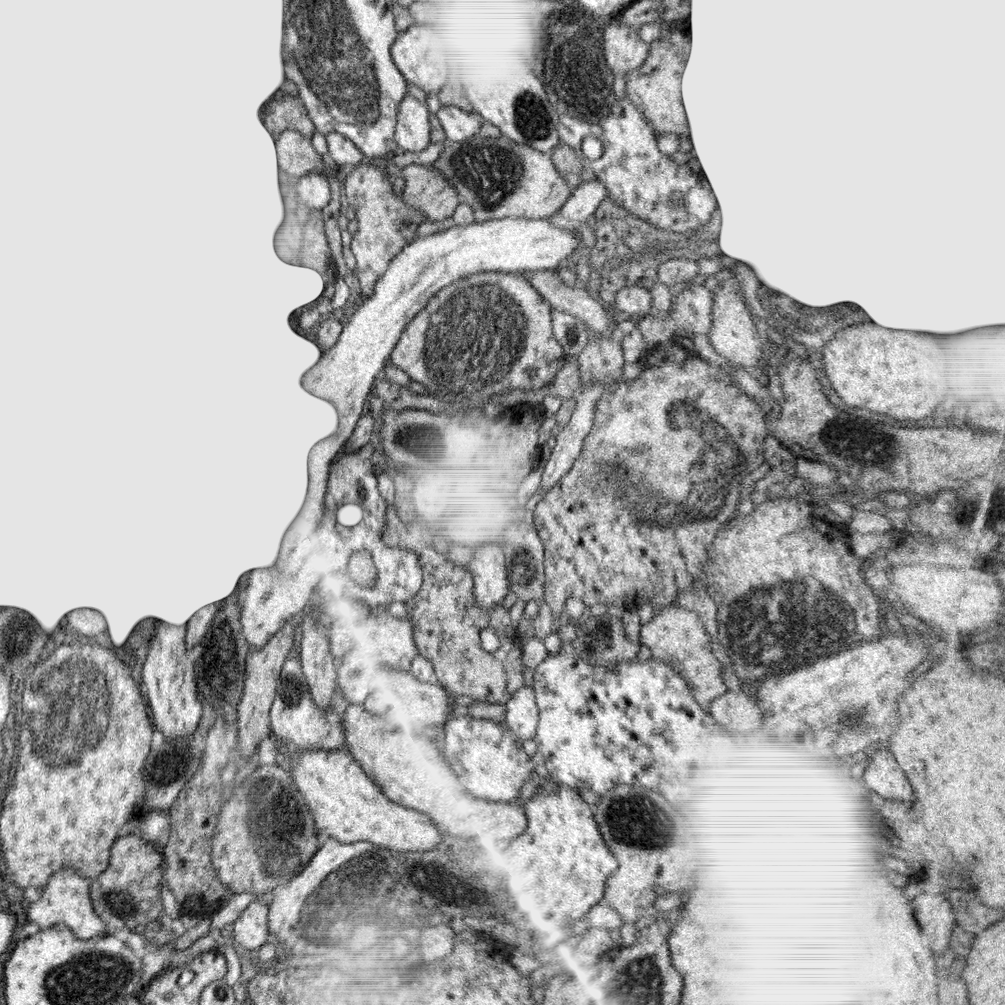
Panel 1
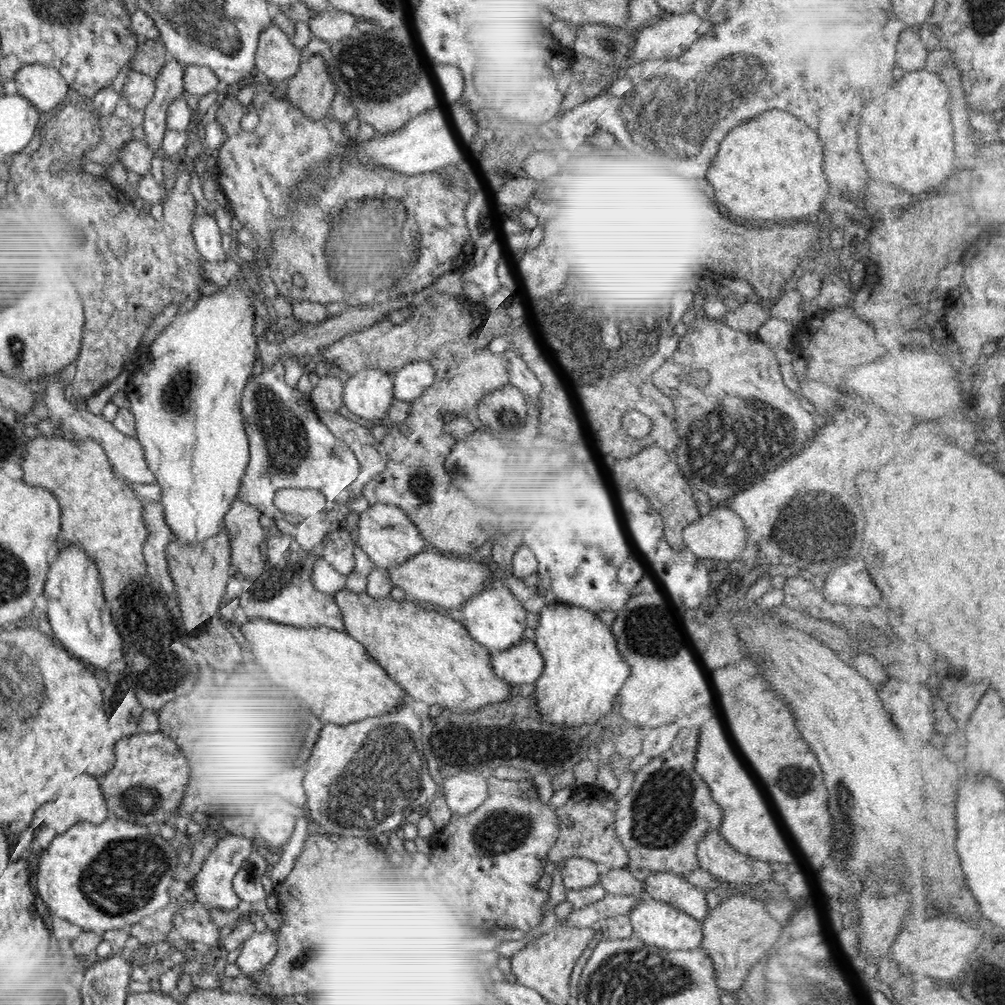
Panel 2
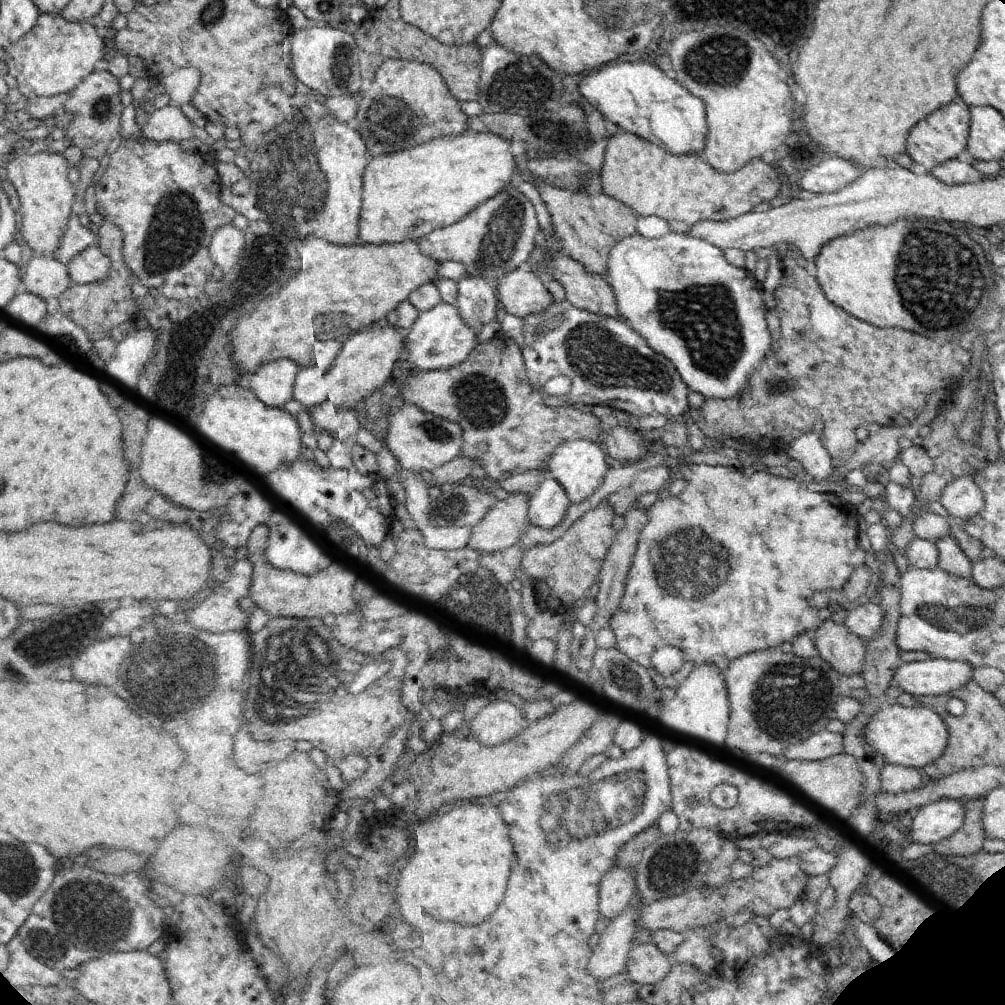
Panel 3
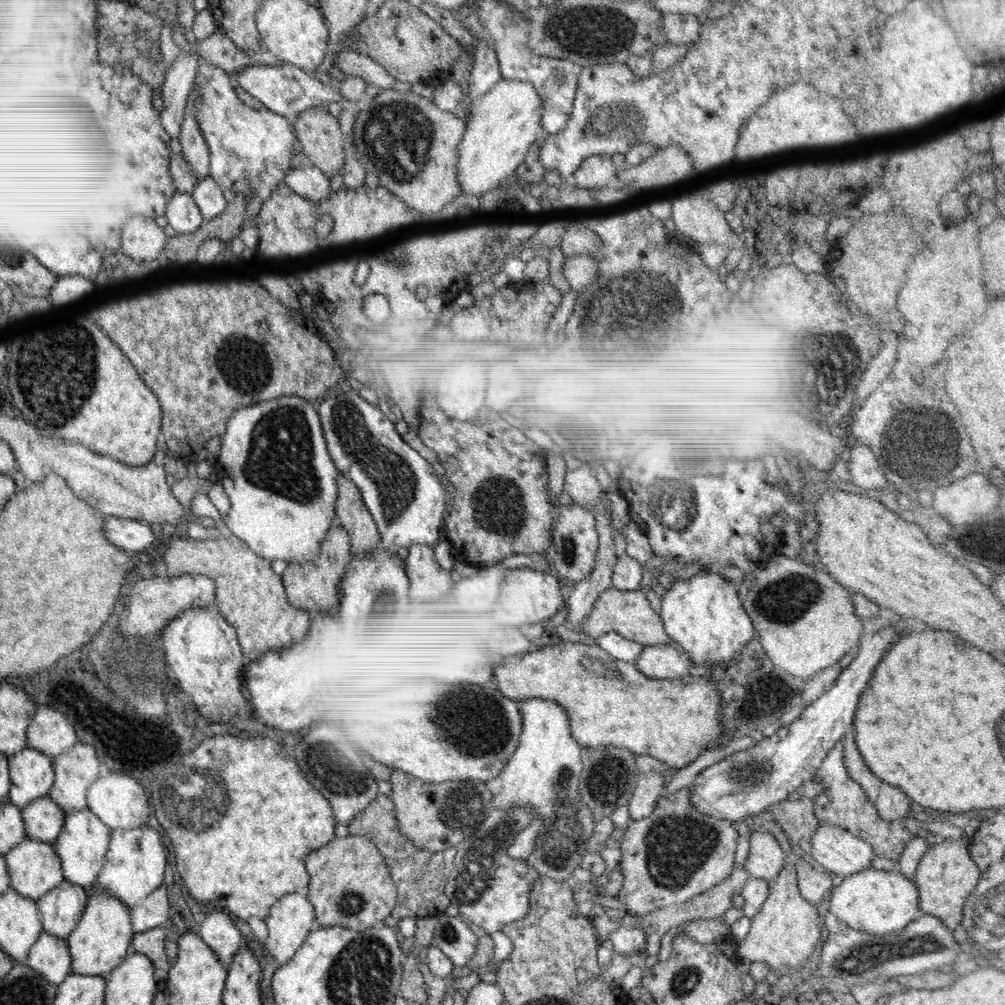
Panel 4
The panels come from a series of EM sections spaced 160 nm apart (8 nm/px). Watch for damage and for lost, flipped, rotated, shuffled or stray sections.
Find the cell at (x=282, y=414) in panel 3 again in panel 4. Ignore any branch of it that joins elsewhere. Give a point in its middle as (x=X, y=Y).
(x=705, y=616)

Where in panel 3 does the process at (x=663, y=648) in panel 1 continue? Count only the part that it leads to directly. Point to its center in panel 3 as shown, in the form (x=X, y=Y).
(x=329, y=590)

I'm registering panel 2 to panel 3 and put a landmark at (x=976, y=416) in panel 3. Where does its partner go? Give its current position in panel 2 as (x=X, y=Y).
(x=61, y=134)

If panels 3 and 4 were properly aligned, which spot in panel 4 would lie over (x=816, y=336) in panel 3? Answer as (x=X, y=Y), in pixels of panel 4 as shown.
(x=190, y=392)

